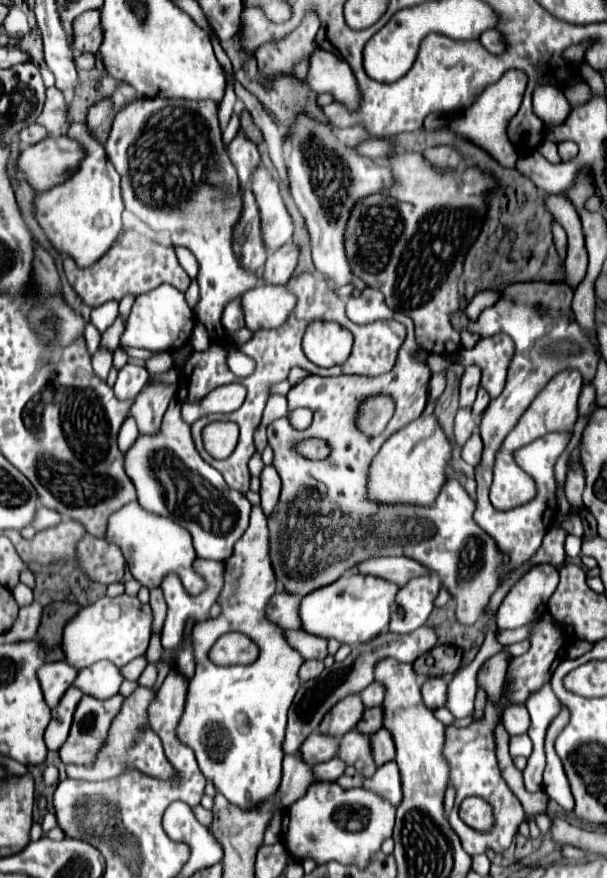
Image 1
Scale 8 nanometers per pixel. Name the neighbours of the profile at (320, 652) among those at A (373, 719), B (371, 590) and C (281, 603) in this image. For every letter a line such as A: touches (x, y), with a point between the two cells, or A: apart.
A: apart
B: touches (313, 634)
C: touches (291, 629)

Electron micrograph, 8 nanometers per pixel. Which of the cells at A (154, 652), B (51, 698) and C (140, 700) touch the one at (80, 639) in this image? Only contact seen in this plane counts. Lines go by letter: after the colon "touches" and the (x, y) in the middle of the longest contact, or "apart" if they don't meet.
A: touches (148, 644)
B: touches (71, 665)
C: apart

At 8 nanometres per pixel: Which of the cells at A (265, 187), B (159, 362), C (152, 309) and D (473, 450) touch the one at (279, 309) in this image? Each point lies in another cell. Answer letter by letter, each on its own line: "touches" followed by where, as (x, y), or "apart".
A: apart
B: apart
C: apart
D: apart

